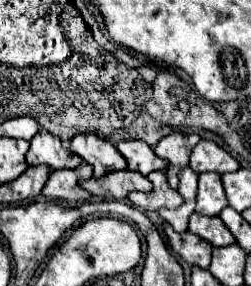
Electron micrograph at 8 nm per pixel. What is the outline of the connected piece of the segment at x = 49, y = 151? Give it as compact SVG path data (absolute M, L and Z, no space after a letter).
M41 131L31 139L31 149L27 151L27 163L29 165L49 165L51 169L75 169L81 165L83 159L79 159L75 153L63 147L61 139Z

